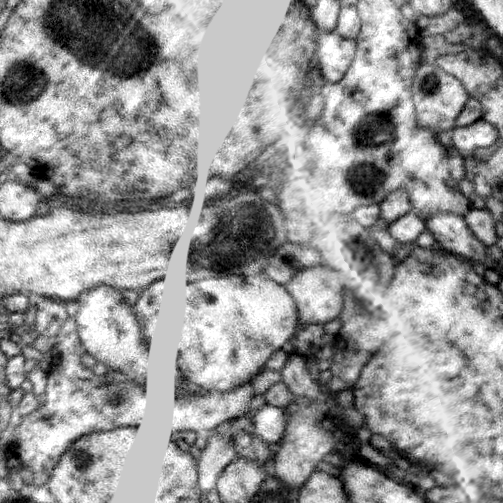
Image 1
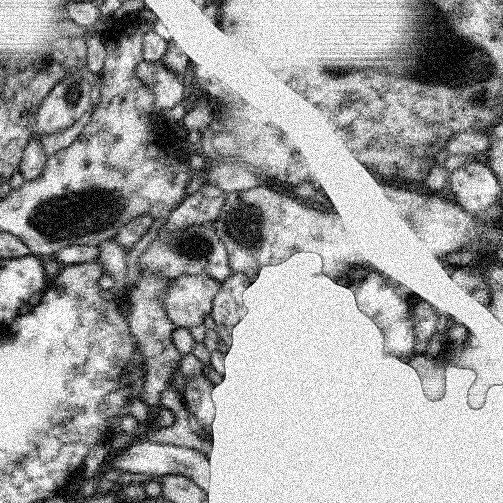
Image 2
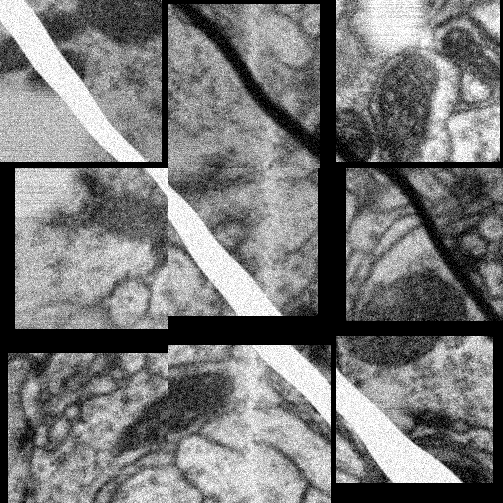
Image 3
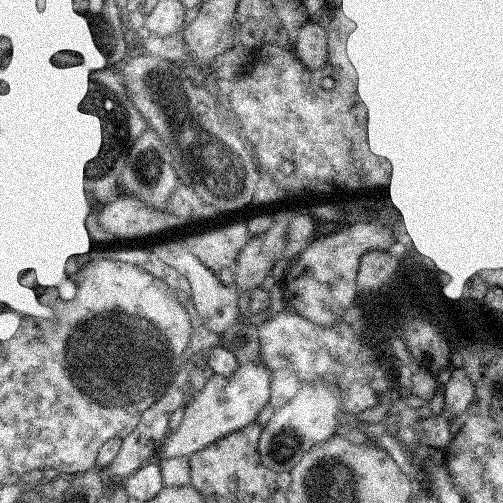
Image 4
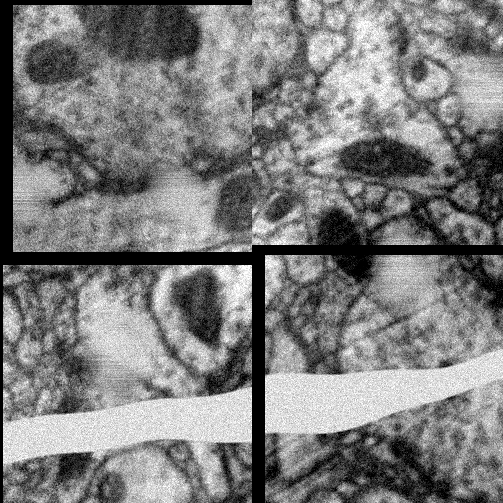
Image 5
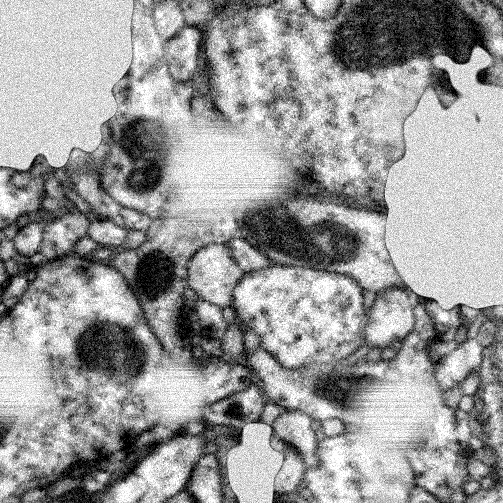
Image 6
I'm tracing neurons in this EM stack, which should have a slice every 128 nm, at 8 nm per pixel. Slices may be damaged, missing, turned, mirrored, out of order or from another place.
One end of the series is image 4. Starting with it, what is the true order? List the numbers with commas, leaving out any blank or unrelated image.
4, 3, 6, 1, 5, 2

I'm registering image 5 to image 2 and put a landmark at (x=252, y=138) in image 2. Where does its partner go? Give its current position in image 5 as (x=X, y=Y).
(x=250, y=115)

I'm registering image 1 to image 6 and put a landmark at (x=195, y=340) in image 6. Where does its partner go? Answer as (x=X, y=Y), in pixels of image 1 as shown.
(x=333, y=357)

